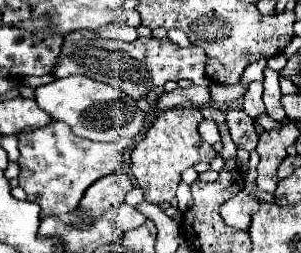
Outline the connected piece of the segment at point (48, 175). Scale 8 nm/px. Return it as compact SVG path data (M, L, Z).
M53 121L45 127L39 127L37 131L23 133L19 137L19 187L25 189L29 201L41 207L41 217L75 211L89 185L121 169L125 147L127 141L123 141L121 149L117 143L95 143L81 139L73 135L73 131L65 123Z

